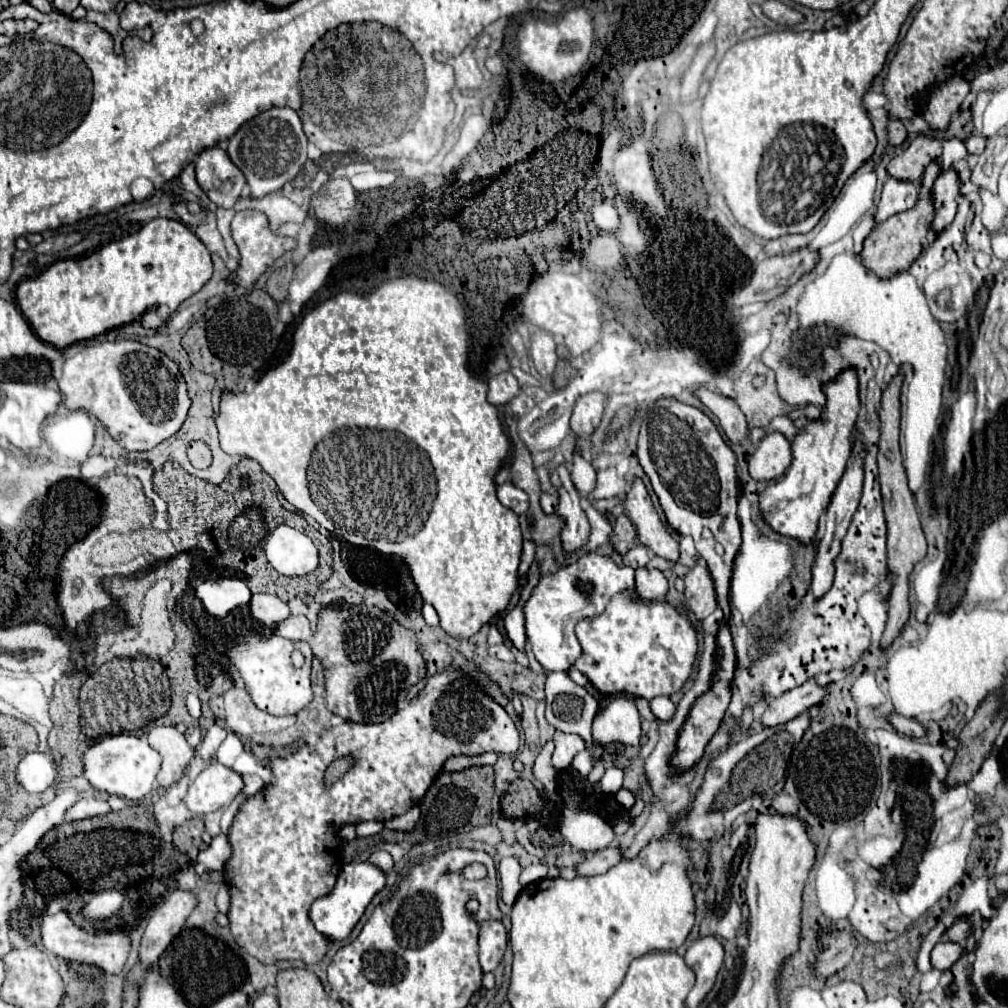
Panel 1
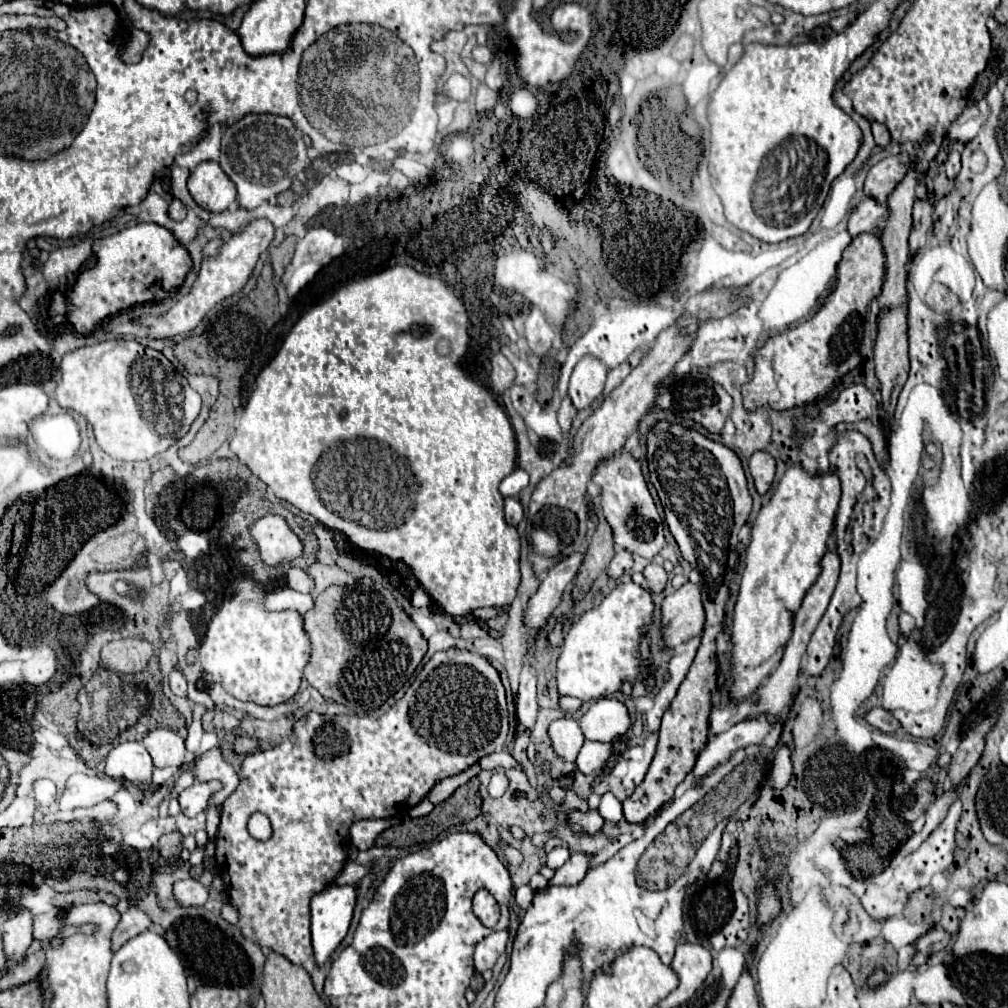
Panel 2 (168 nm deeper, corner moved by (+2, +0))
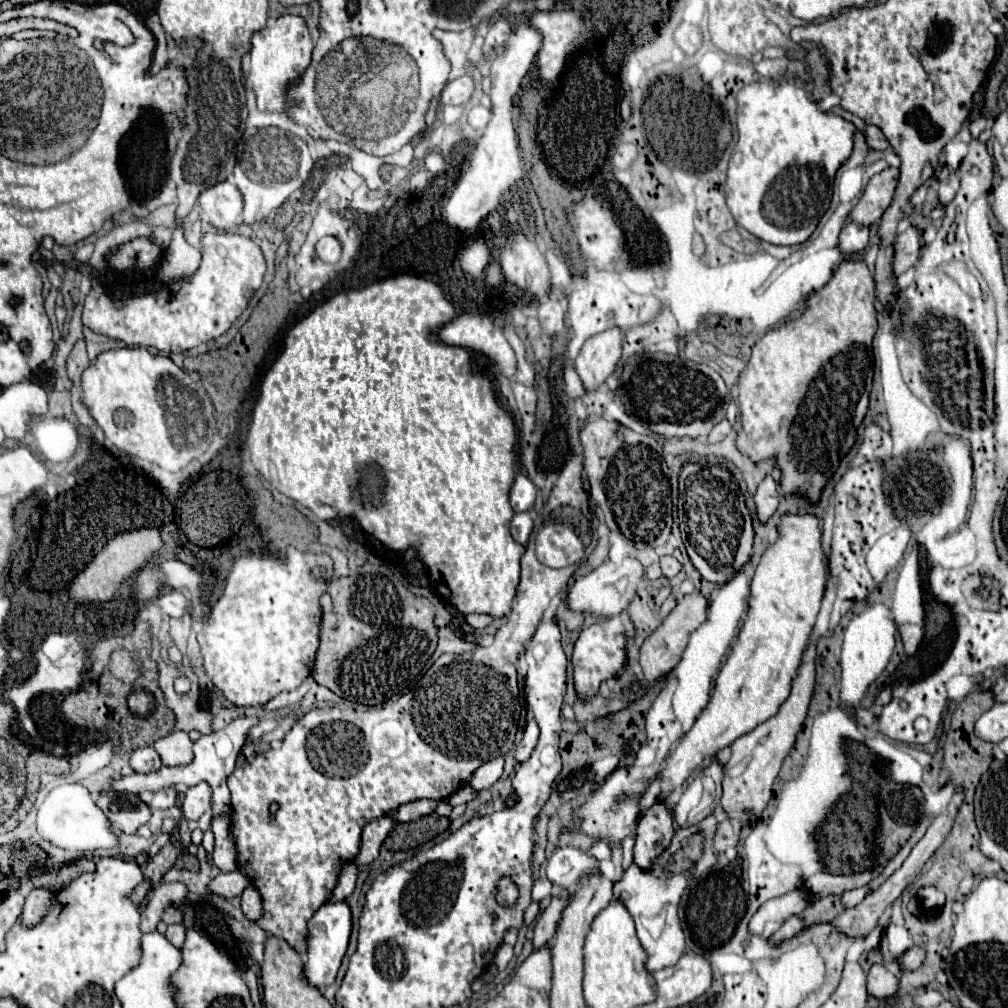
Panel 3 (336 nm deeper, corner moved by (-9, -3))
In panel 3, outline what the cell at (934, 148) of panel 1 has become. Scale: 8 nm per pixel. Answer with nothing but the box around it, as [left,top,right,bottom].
[851,168,899,226]

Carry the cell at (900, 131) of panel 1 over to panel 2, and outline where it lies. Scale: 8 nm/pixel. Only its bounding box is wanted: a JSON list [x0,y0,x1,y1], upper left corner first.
[872,123,890,147]

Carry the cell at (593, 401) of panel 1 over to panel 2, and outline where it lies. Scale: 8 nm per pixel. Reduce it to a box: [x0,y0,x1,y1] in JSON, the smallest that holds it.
[568,355,608,409]

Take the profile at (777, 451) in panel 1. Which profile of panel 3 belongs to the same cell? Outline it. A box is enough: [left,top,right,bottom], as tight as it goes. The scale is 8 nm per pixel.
[755,476,779,522]

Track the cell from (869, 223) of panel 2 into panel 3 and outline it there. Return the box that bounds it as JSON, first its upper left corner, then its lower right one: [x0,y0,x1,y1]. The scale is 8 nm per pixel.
[839,222,869,256]

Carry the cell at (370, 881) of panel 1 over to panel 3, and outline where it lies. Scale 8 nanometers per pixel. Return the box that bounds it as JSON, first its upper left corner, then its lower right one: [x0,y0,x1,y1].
[305,902,351,986]

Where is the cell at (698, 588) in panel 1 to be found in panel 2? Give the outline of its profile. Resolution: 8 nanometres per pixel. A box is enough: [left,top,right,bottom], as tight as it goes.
[660,583,704,649]

